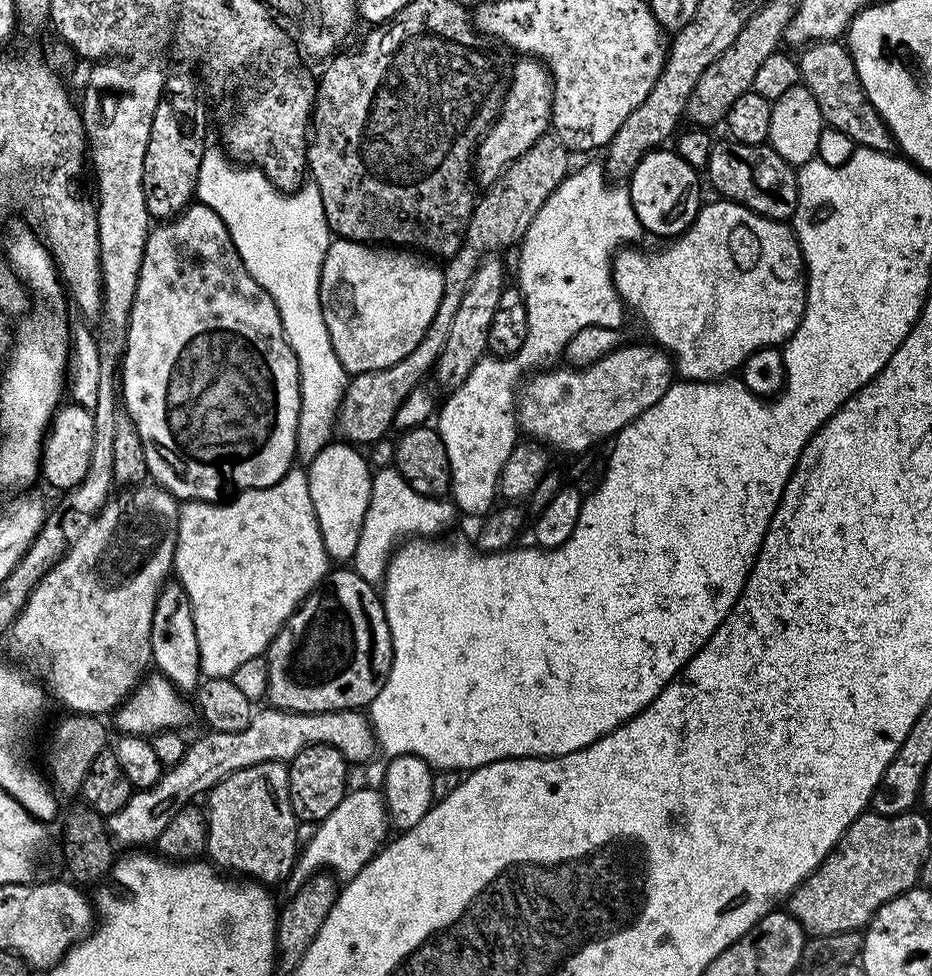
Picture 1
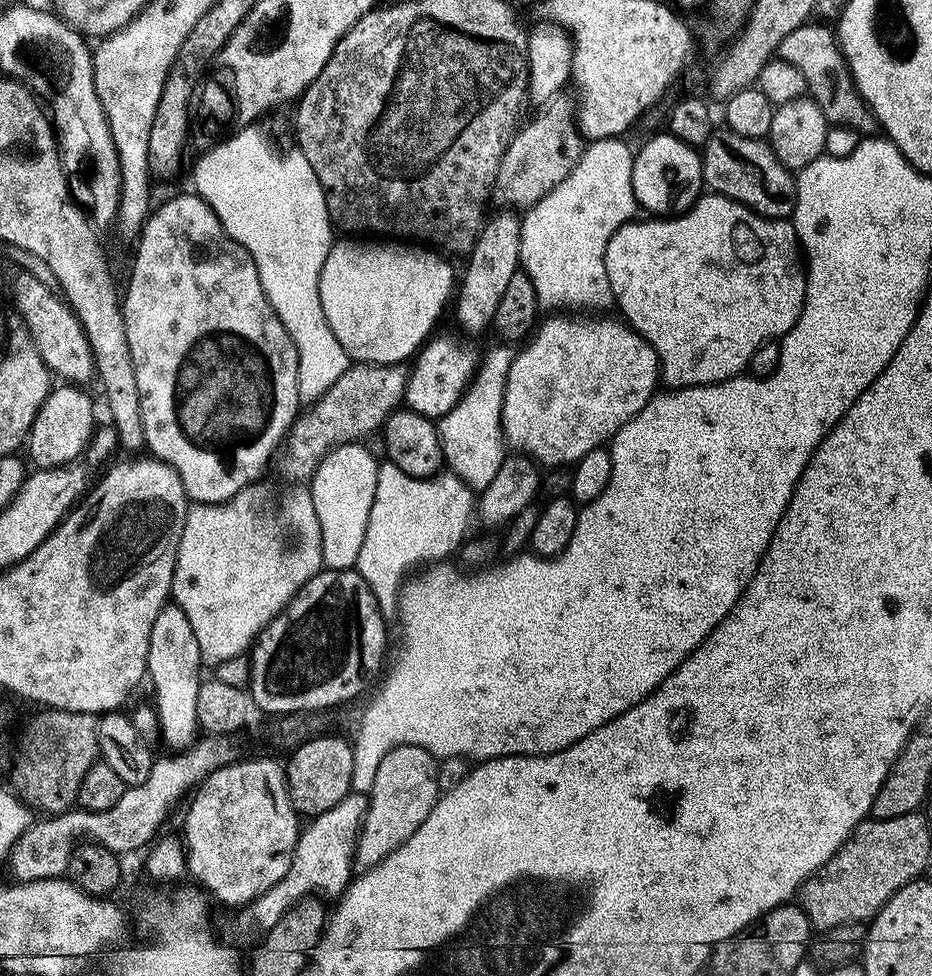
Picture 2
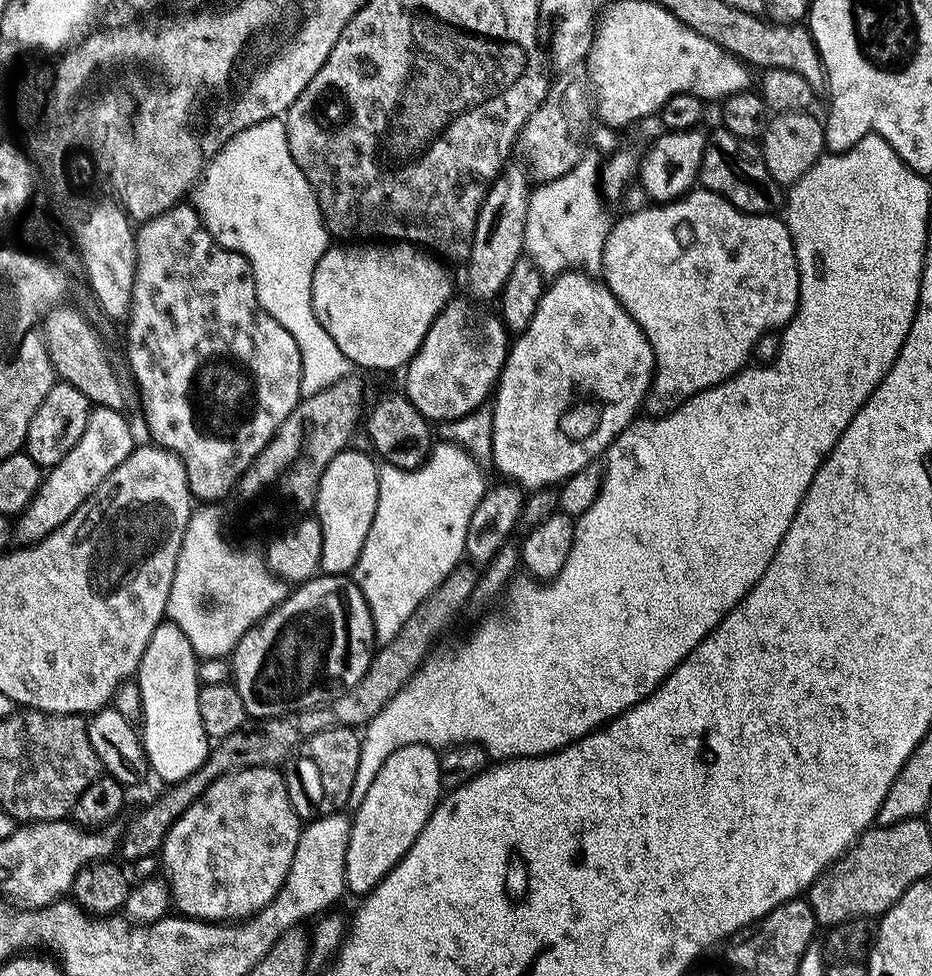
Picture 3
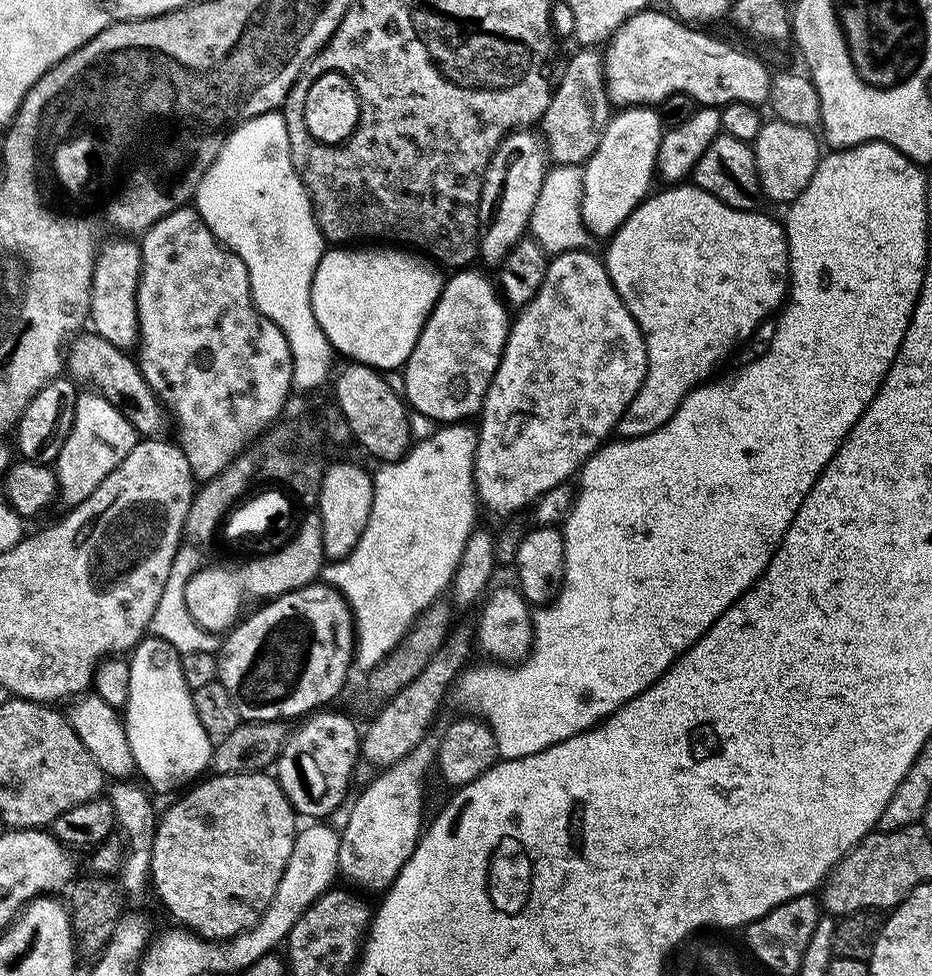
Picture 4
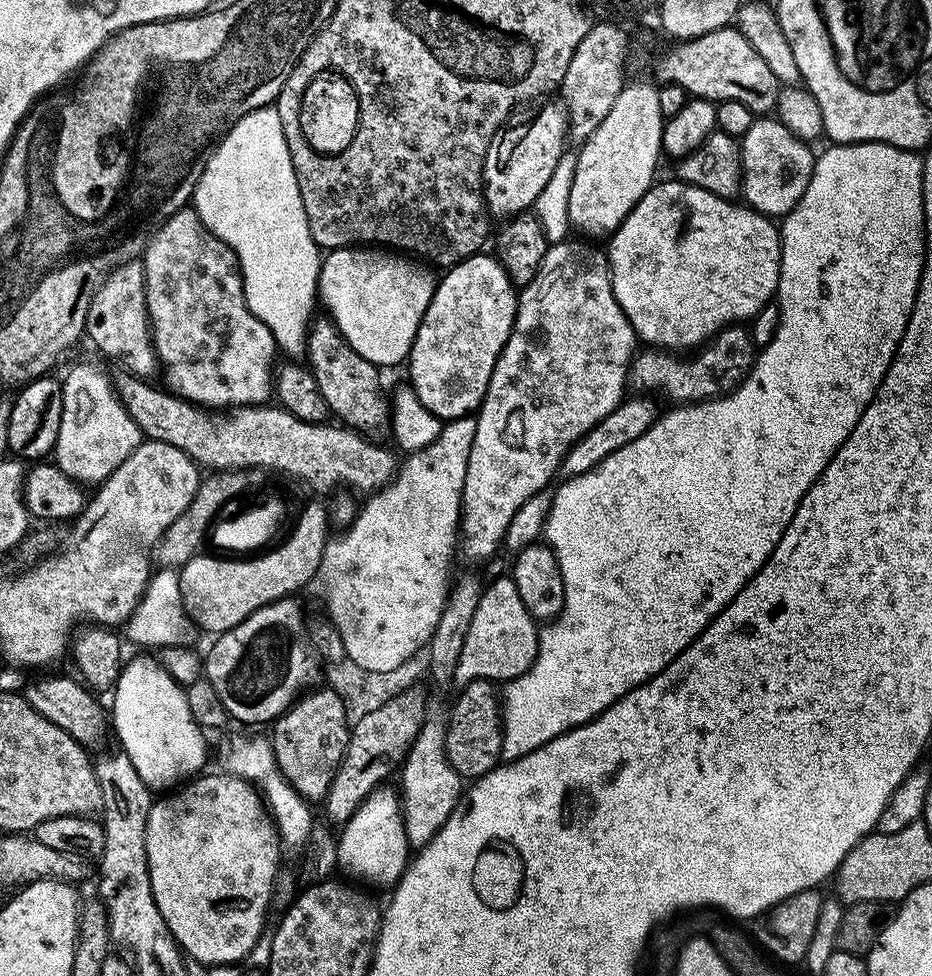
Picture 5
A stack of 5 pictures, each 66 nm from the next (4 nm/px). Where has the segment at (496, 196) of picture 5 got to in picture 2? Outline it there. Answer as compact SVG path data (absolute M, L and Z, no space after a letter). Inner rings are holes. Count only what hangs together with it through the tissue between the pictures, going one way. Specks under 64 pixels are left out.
M500 210L497 216L481 227L476 244L466 257L468 265L458 280L458 291L454 296L456 302L456 320L468 332L488 332L492 326L494 310L498 310L498 302L510 278L521 271L520 265L520 223L521 217L508 210Z

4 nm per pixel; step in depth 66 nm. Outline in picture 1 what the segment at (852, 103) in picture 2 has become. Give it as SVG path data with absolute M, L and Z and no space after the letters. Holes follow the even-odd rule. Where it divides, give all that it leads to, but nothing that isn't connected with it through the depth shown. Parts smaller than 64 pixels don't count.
M822 40L807 45L801 52L801 56L798 56L801 81L814 94L825 125L833 132L846 134L853 145L875 152L891 153L896 148L896 140L865 94L847 47L839 41Z

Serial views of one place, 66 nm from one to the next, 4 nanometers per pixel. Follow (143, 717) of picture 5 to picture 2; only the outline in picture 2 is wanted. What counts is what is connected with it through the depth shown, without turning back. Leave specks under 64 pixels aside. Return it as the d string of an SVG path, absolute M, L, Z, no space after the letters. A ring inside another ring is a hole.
M174 602L165 604L162 611L158 614L158 618L154 618L154 626L150 630L150 650L148 651L148 671L146 673L147 679L152 680L152 692L156 695L156 704L154 703L154 715L158 721L158 732L164 740L169 744L169 749L172 750L184 750L189 747L197 739L198 725L196 723L196 707L198 706L198 686L202 679L202 673L200 673L200 660L202 664L202 653L198 650L198 638L194 638L194 630L190 630L191 620L186 618L186 614L177 606Z

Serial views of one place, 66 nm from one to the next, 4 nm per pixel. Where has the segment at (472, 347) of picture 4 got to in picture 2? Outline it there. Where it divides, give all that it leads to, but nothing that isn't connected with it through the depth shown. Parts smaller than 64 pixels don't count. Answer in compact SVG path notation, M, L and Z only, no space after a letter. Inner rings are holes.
M440 336L437 340L429 339L419 349L408 373L408 385L405 387L403 403L419 416L427 416L436 422L463 398L473 381L478 367L478 354L470 345L455 340L452 336Z

